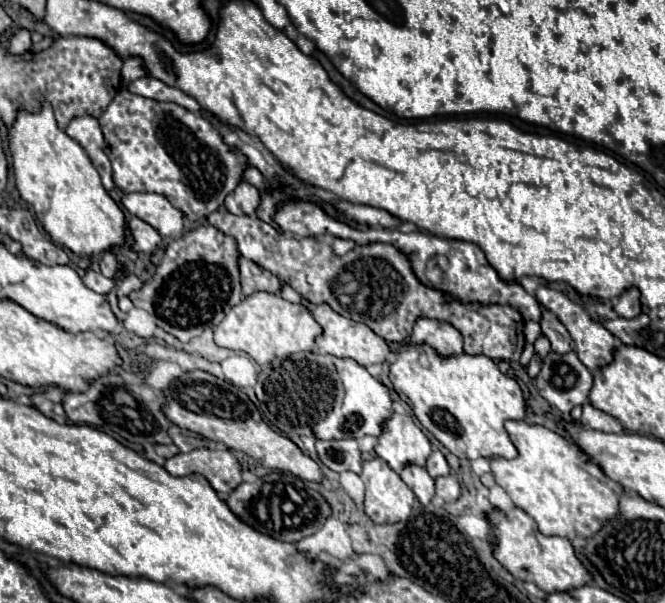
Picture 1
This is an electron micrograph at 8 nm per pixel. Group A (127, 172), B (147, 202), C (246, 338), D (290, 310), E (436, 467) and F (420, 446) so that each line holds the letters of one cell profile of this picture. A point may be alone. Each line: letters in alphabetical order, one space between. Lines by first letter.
A
B
C D
E
F

